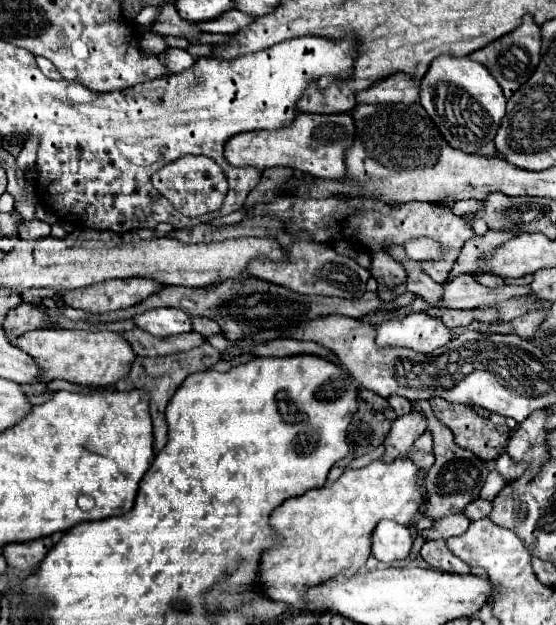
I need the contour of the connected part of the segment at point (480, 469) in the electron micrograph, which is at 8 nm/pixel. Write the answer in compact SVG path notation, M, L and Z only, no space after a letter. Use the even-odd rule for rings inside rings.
M429 400L415 402L413 406L427 414L427 424L429 424L429 430L431 430L431 436L433 436L435 464L429 468L427 478L423 482L423 488L425 488L425 496L427 496L425 516L431 516L433 520L437 520L437 518L443 518L447 514L461 512L469 502L477 500L479 492L481 492L481 488L483 488L483 484L487 480L489 468L487 468L487 462L477 458L473 452L469 452L469 450L455 444L453 432L435 418L435 414L431 412Z

